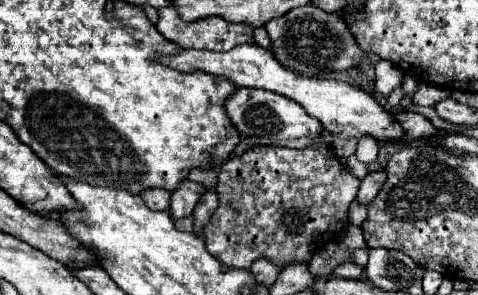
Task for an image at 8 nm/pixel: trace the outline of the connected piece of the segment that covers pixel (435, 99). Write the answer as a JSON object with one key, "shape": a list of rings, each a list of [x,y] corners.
{"shape":[[[418,83],[418,89],[413,98],[416,98],[416,105],[424,107],[434,107],[435,104],[440,103],[442,99],[450,97],[450,91],[438,85],[430,85],[430,83]]]}

